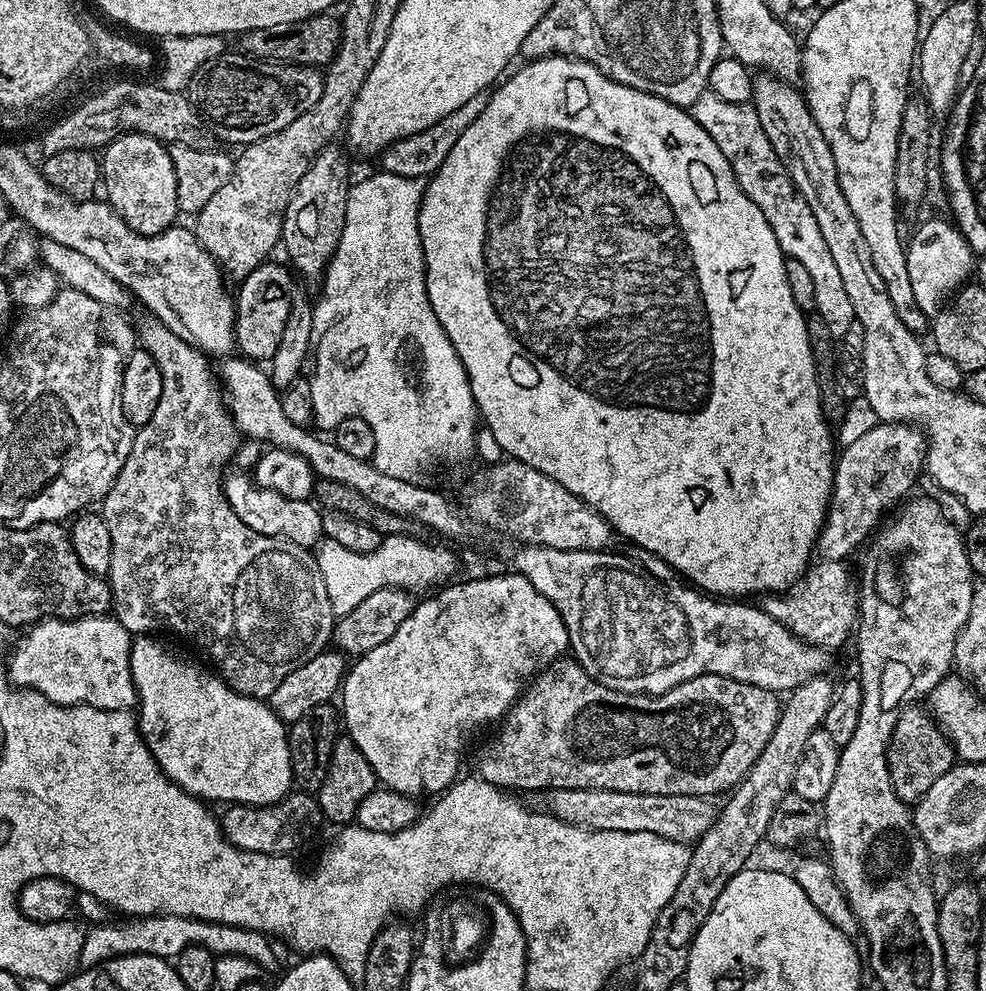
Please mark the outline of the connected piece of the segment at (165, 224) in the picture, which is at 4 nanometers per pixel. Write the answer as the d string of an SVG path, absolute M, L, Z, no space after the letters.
M121 132L102 149L102 192L112 209L143 236L165 232L177 223L177 178L168 148L141 132Z

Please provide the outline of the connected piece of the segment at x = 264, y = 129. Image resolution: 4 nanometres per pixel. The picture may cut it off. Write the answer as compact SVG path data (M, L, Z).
M228 50L223 56L206 62L206 66L193 74L186 95L206 121L207 127L216 131L218 139L225 140L228 144L236 144L235 146L243 146L282 130L282 126L290 126L294 118L310 111L314 102L318 102L318 98L322 96L323 85L324 72L319 67L307 64L277 64L270 60L257 60L236 50Z

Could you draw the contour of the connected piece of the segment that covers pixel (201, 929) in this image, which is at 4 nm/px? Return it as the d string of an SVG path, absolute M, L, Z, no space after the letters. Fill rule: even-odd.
M144 914L139 918L122 920L124 921L121 924L97 923L85 931L80 951L79 967L81 969L93 968L107 960L130 954L146 954L171 961L178 954L182 954L186 946L206 946L206 950L210 950L210 954L217 958L241 956L242 959L249 960L250 963L257 964L268 972L281 971L280 960L276 957L276 948L272 945L275 944L273 937L267 932L250 930L242 926L230 926L223 924L221 920L206 922L198 918L182 918L179 914L170 916Z

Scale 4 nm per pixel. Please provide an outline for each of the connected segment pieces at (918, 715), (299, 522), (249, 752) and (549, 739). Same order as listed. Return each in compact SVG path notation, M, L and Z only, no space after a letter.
M909 706L900 713L894 734L888 743L888 769L890 770L890 778L894 790L898 794L898 798L905 802L918 802L926 794L926 790L930 790L930 786L934 786L934 782L938 782L938 778L942 778L942 774L946 774L946 770L950 770L954 763L954 749L951 740L944 735L944 731L940 725L932 719L931 711L920 709L920 706Z
M239 470L233 473L233 476L223 477L224 497L247 528L275 540L288 540L297 548L312 550L321 543L322 512L311 499L282 498L282 494L274 494L274 490L259 488L251 475Z
M140 634L132 641L131 648L128 649L128 669L132 675L132 681L136 687L136 699L138 712L138 727L140 736L144 740L144 745L150 750L150 754L156 760L156 766L161 772L167 774L168 779L186 790L191 796L199 796L205 802L212 800L228 800L232 804L255 804L263 806L265 804L277 804L293 791L294 781L292 779L292 755L288 749L288 728L284 721L280 720L272 709L268 707L263 699L255 696L243 696L241 692L236 692L224 680L224 677L217 674L211 667L203 668L194 657L188 652L183 652L176 644L171 644L163 635L160 634Z
M561 658L549 664L520 693L520 699L513 704L508 715L499 721L496 737L485 746L476 760L475 771L484 781L505 790L517 788L520 792L531 794L541 788L605 788L634 794L678 794L679 796L702 796L716 798L719 792L727 793L736 787L752 768L752 763L762 754L770 734L782 711L777 693L762 690L762 686L750 686L725 676L696 676L693 680L682 682L676 688L663 692L660 696L645 696L639 692L619 692L610 686L598 683L575 658Z

